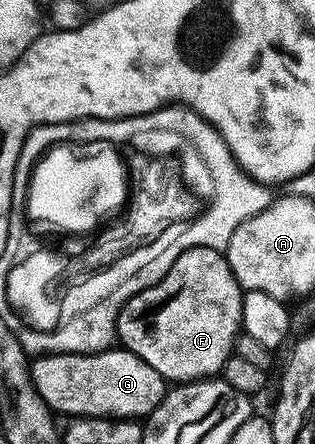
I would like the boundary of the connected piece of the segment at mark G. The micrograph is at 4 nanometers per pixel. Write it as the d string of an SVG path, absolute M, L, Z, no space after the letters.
M109 347L99 353L53 353L41 355L32 362L33 382L39 395L54 414L69 413L74 417L103 417L106 419L145 419L161 406L167 392L165 378L130 349Z

